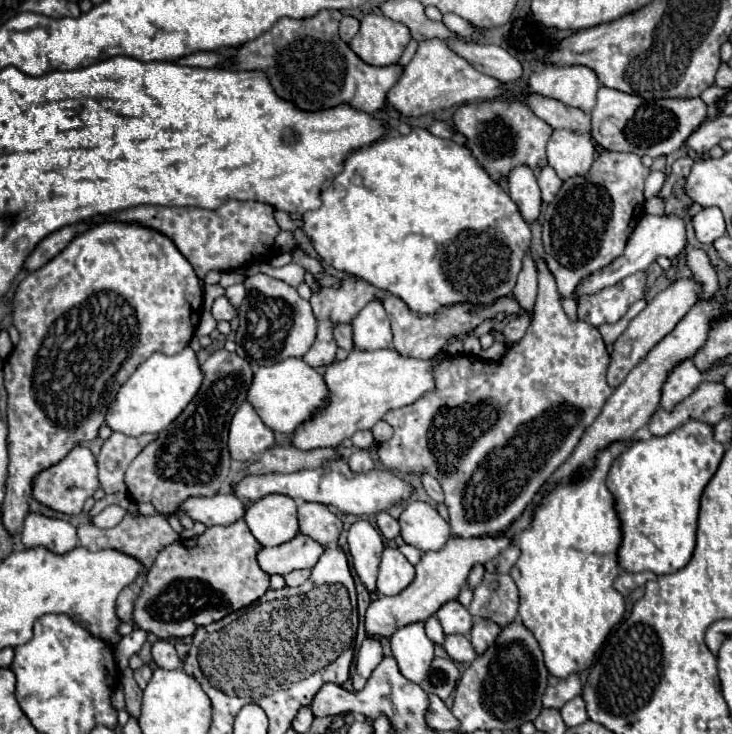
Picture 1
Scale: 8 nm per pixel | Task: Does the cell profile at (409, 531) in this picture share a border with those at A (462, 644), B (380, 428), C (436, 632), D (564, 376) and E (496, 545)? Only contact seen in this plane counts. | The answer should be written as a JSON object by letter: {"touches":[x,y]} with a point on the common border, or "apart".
{"A":"apart","B":"apart","C":"apart","D":{"touches":[449,525]},"E":{"touches":[437,549]}}

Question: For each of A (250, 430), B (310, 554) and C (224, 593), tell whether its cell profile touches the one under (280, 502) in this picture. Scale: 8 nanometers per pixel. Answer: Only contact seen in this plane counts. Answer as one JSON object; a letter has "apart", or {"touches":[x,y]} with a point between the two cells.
{"A":"apart","B":{"touches":[281,543]},"C":{"touches":[252,533]}}

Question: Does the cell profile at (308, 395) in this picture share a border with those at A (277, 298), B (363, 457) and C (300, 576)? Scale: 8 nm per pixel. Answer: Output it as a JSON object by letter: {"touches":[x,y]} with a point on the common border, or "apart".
{"A":{"touches":[280,361]},"B":"apart","C":"apart"}

